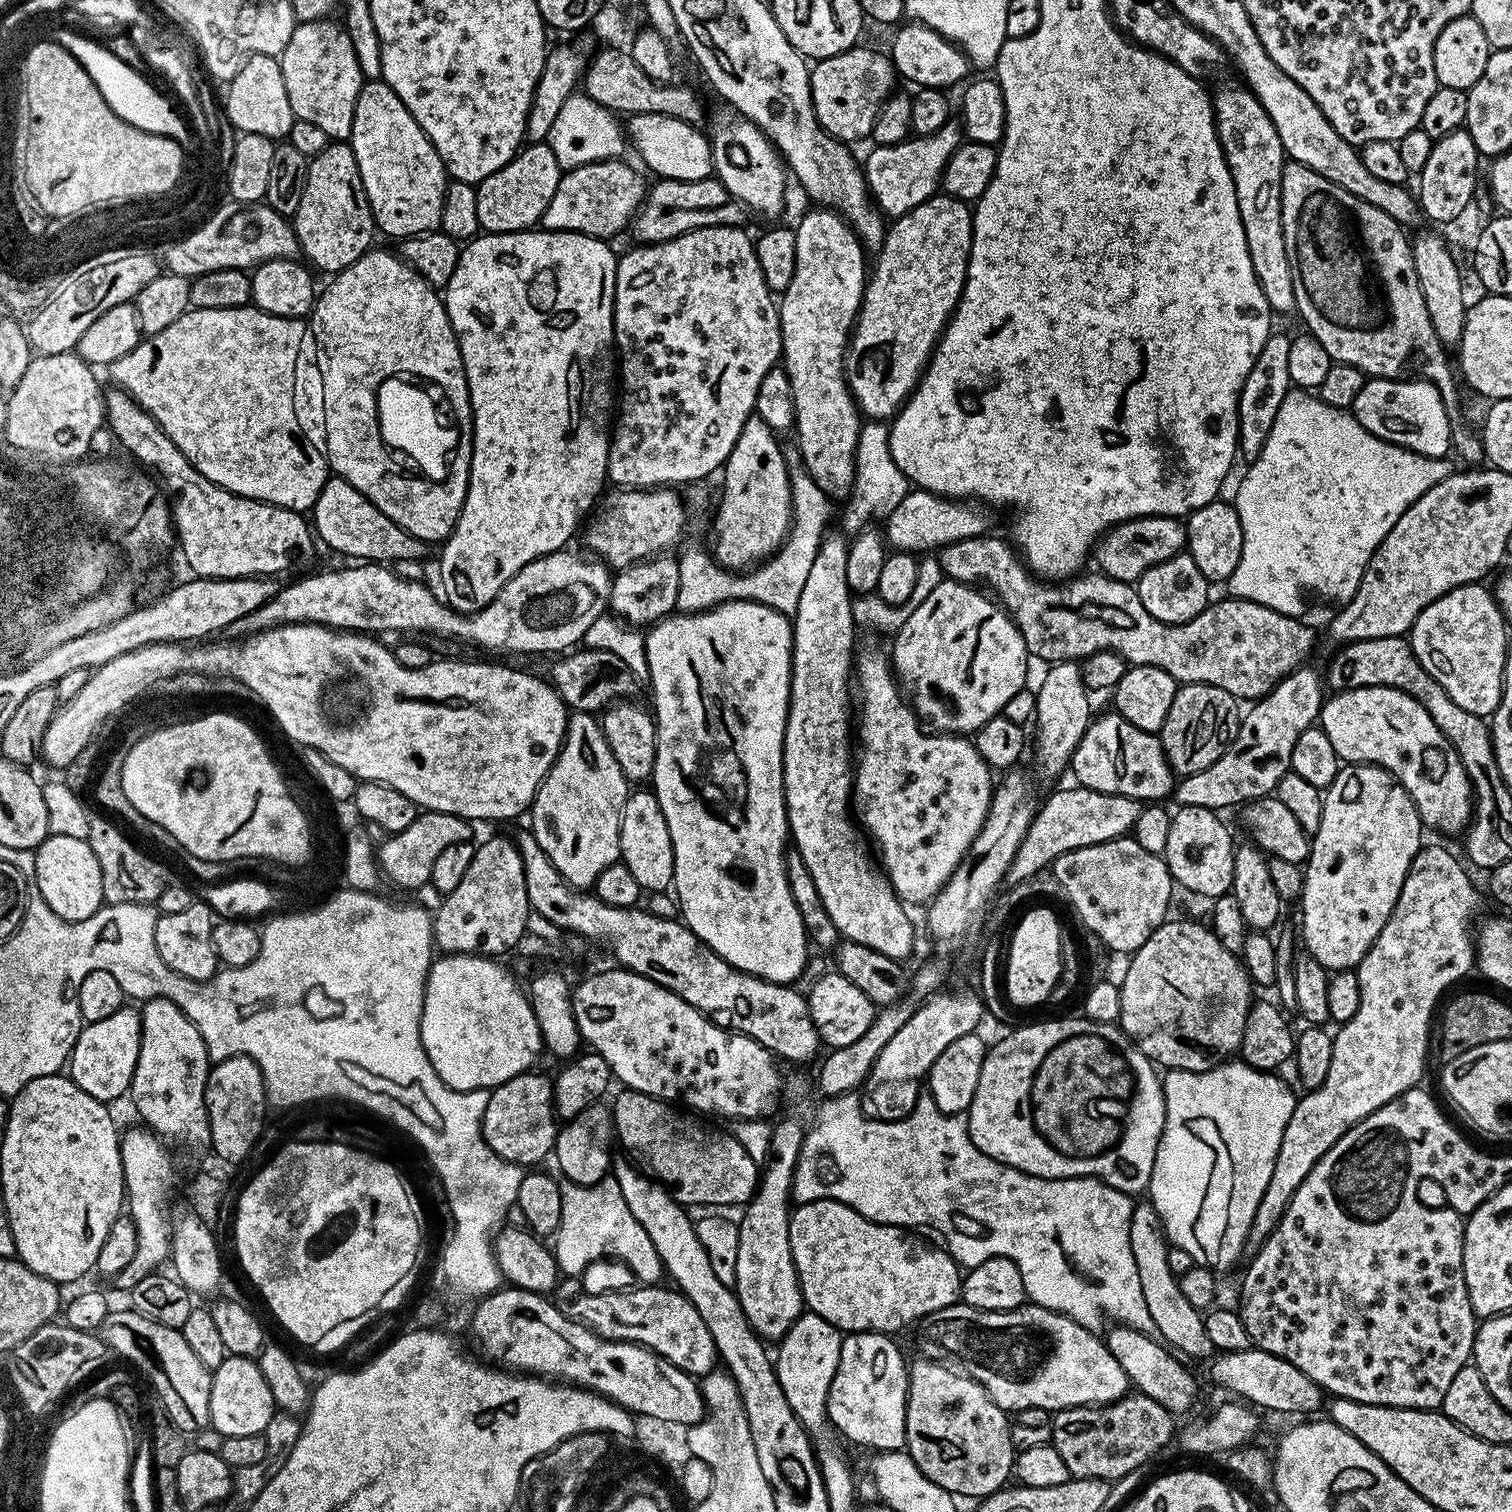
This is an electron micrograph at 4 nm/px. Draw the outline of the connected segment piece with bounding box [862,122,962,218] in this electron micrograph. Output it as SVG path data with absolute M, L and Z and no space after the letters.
M949 122L929 136L916 136L900 144L881 144L873 147L868 161L863 161L864 178L868 181L868 191L885 217L904 216L914 206L926 202L937 195L942 184L946 162L954 150L962 143L962 128L959 123Z

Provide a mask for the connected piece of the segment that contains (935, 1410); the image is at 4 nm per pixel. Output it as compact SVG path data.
M927 1358L911 1361L908 1369L908 1405L906 1406L906 1451L914 1463L938 1486L957 1498L994 1494L1009 1483L1014 1472L1014 1449L1009 1413L998 1407L990 1394L974 1378L944 1362Z

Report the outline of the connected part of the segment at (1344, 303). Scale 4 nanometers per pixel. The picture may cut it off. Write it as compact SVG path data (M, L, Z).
M1288 162L1282 174L1282 230L1294 278L1296 312L1308 323L1310 335L1326 346L1326 354L1330 354L1333 362L1358 366L1365 377L1382 380L1419 378L1431 382L1445 407L1453 453L1456 452L1465 463L1463 465L1479 467L1486 458L1484 441L1468 425L1453 365L1452 368L1448 365L1445 345L1440 343L1438 334L1434 334L1434 326L1430 326L1412 246L1409 237L1404 237L1405 229L1401 224L1390 218L1390 214L1378 210L1378 206L1362 202L1362 198L1354 198L1354 194L1342 190L1342 186L1322 178L1322 174Z

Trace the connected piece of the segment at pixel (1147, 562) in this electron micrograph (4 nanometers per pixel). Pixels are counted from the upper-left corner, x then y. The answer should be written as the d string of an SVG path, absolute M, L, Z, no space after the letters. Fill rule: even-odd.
M1139 516L1109 528L1100 537L1094 555L1100 563L1099 571L1112 580L1135 585L1142 573L1181 555L1188 542L1188 530L1183 519L1175 516Z

